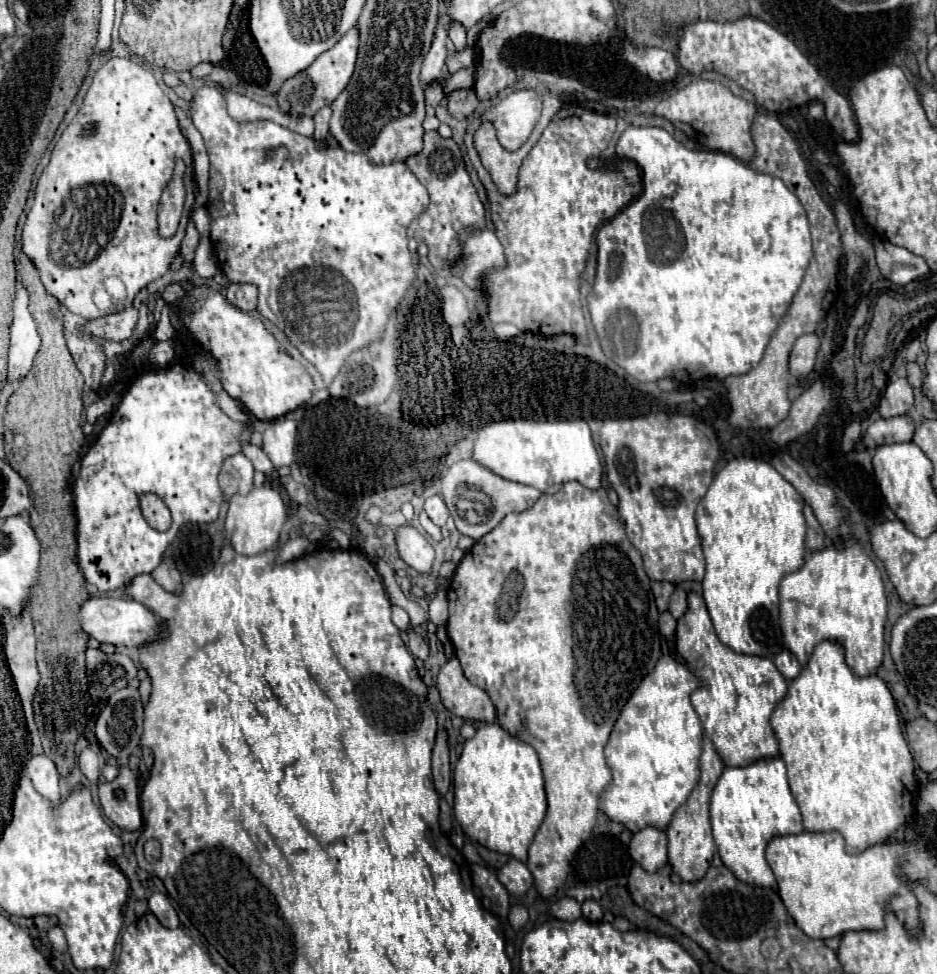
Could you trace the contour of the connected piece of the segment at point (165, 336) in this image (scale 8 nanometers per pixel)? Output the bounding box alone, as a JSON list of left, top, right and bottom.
[154,304,175,343]

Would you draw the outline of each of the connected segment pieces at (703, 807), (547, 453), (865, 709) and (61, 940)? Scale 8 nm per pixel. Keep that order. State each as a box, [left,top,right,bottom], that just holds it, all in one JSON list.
[[667,736,723,882],[473,420,603,494],[771,640,919,854],[47,926,67,952]]

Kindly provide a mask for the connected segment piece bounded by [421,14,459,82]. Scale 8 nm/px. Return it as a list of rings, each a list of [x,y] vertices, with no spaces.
[[[441,14],[439,20],[437,20],[437,28],[435,28],[435,36],[433,36],[433,44],[423,60],[423,68],[421,68],[421,82],[429,82],[429,80],[443,80],[445,74],[447,74],[447,68],[445,68],[445,58],[447,58],[447,48],[445,48],[445,42],[447,42],[447,34],[449,34],[449,28],[453,24],[459,24],[457,20],[453,20],[449,14]]]

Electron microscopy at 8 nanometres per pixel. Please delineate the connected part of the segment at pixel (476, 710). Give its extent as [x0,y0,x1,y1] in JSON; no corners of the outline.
[437,658,495,724]

